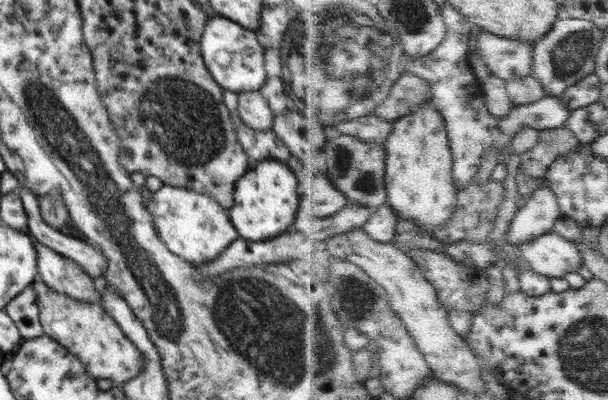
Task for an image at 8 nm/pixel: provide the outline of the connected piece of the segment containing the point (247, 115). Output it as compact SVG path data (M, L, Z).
M257 90L239 92L238 113L240 120L253 130L271 130L274 121L274 112L267 99Z

